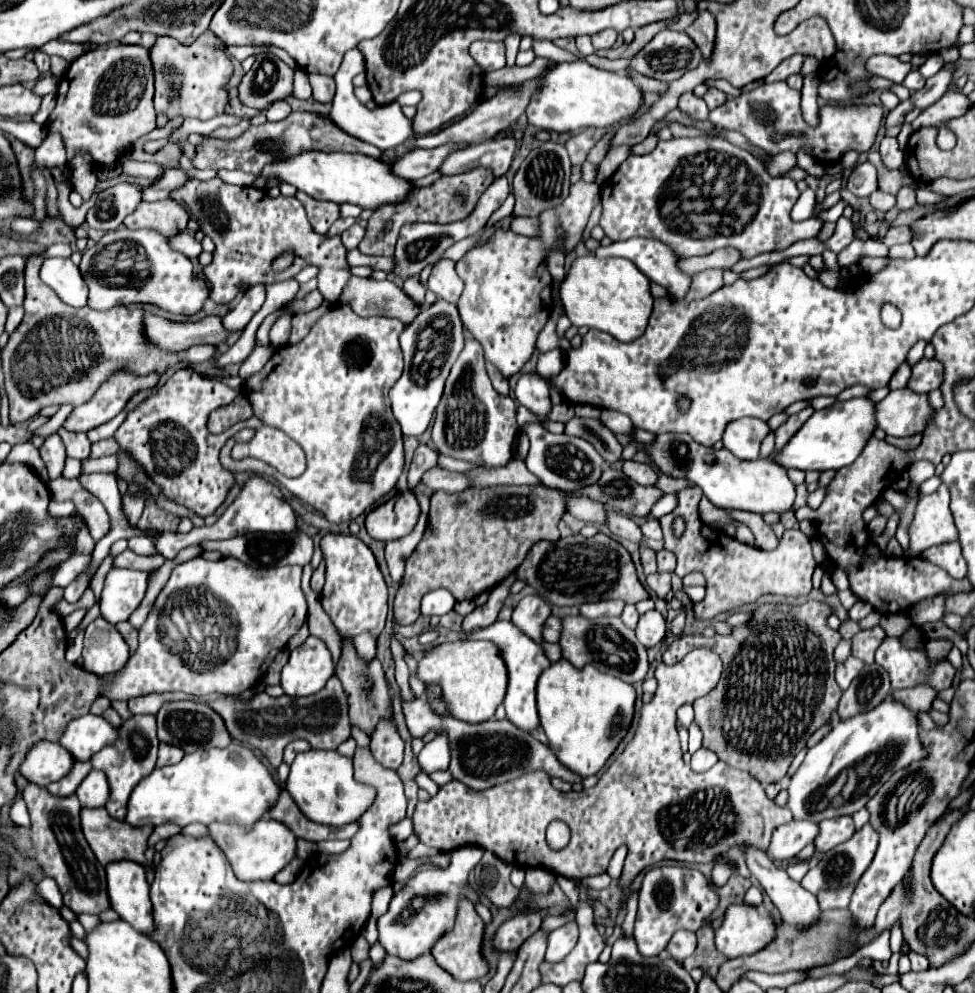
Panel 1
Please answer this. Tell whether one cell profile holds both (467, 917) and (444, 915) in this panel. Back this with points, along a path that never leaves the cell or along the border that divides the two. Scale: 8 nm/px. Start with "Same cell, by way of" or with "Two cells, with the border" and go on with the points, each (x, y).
Two cells, with the border (431, 953), (436, 941), (439, 941), (440, 937), (444, 936), (444, 933), (453, 929), (459, 902), (465, 899), (470, 900), (474, 904)

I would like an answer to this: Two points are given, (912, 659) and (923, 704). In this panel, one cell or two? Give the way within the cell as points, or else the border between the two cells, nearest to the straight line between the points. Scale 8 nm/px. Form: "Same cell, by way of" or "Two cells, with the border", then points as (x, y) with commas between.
Two cells, with the border (892, 691), (917, 687), (921, 684), (931, 685), (934, 689), (937, 689), (939, 691)

